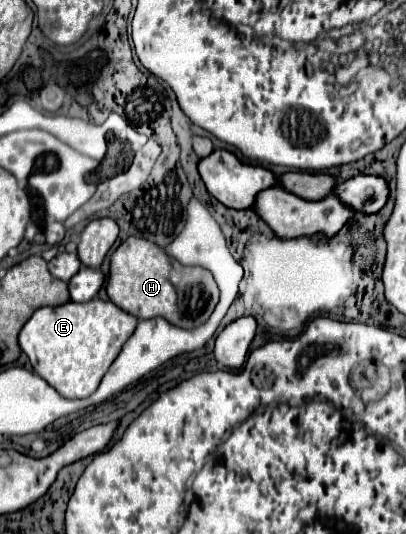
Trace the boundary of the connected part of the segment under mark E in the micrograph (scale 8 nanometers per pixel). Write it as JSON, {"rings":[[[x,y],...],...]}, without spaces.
{"rings":[[[92,299],[86,303],[64,303],[40,307],[18,335],[20,349],[28,355],[32,369],[46,379],[62,397],[82,399],[96,391],[100,379],[118,357],[124,341],[132,335],[138,319],[112,301]]]}

